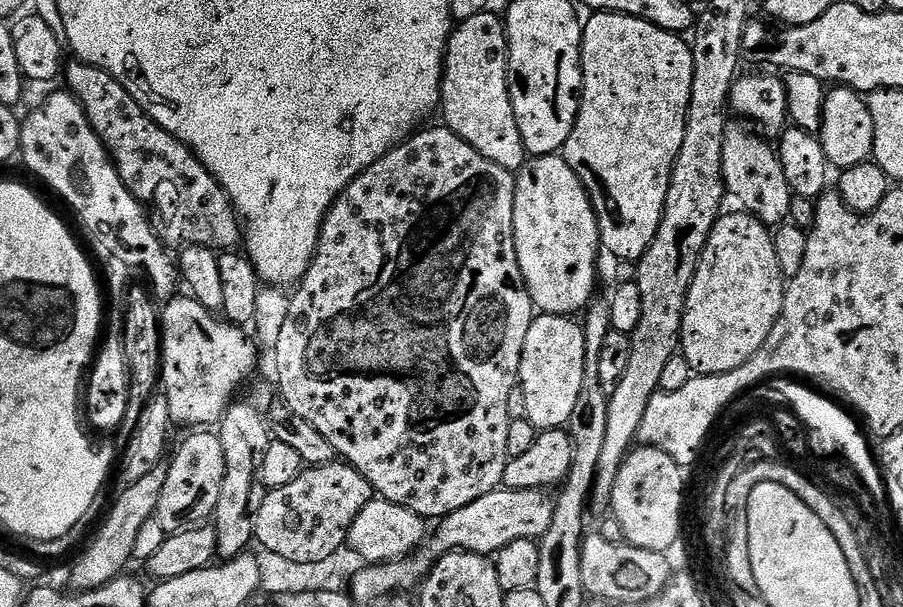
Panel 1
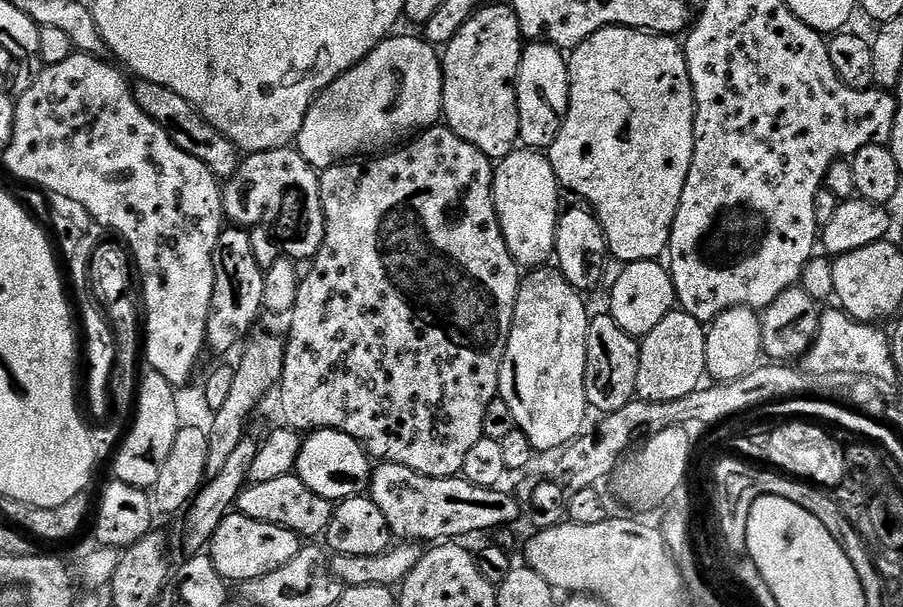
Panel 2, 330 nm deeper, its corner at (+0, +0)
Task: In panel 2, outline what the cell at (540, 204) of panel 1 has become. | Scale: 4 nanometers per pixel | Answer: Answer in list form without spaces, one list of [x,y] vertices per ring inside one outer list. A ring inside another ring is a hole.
[[[517,150],[495,165],[492,201],[506,246],[521,269],[535,270],[553,259],[556,221],[562,213],[560,192],[562,185],[543,151]]]

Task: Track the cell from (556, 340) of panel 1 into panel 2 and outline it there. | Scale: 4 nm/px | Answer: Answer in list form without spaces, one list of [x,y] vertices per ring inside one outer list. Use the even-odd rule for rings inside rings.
[[[541,266],[529,271],[521,279],[518,298],[514,306],[514,318],[506,342],[506,350],[500,367],[499,399],[510,406],[517,428],[530,438],[537,453],[555,452],[572,443],[585,431],[584,415],[590,412],[586,398],[586,330],[590,311],[584,305],[585,298],[570,284],[559,270]]]

